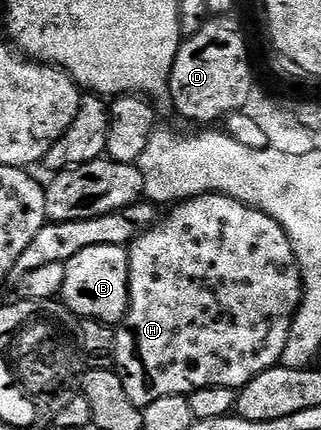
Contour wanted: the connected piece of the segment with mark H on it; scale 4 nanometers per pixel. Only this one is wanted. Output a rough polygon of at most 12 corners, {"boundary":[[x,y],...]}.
{"boundary":[[221,193],[127,246],[114,368],[141,407],[279,365],[286,231]]}

